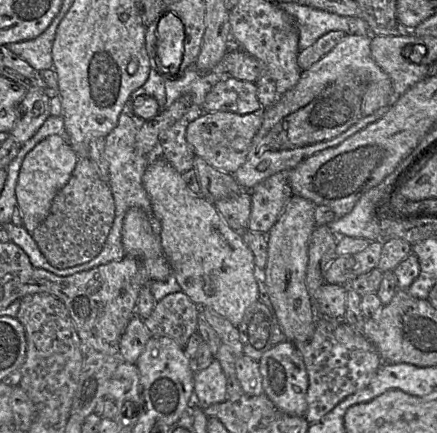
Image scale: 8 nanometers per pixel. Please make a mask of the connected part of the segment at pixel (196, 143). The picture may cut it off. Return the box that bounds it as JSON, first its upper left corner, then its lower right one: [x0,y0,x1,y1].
[186,112,262,174]

